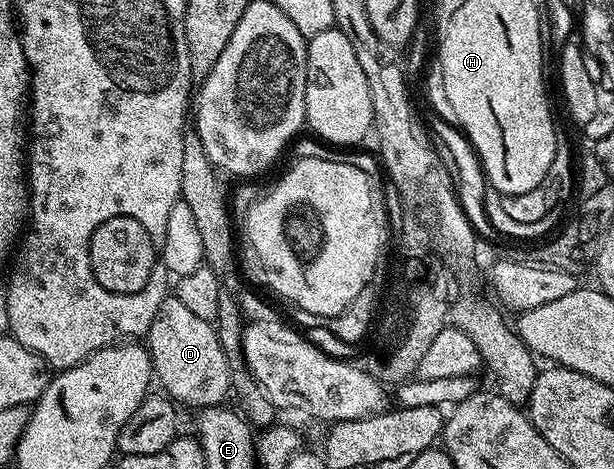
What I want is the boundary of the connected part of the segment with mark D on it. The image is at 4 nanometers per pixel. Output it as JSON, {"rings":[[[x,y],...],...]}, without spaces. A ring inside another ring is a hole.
{"rings":[[[169,297],[161,301],[161,309],[145,336],[147,352],[151,354],[151,369],[164,392],[176,404],[202,409],[217,407],[232,390],[229,361],[214,326],[186,308],[180,299]]]}

